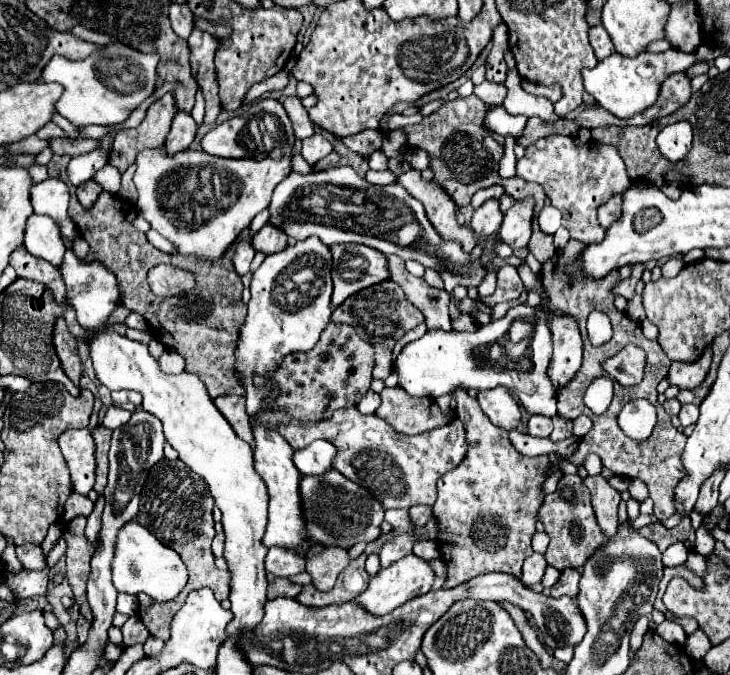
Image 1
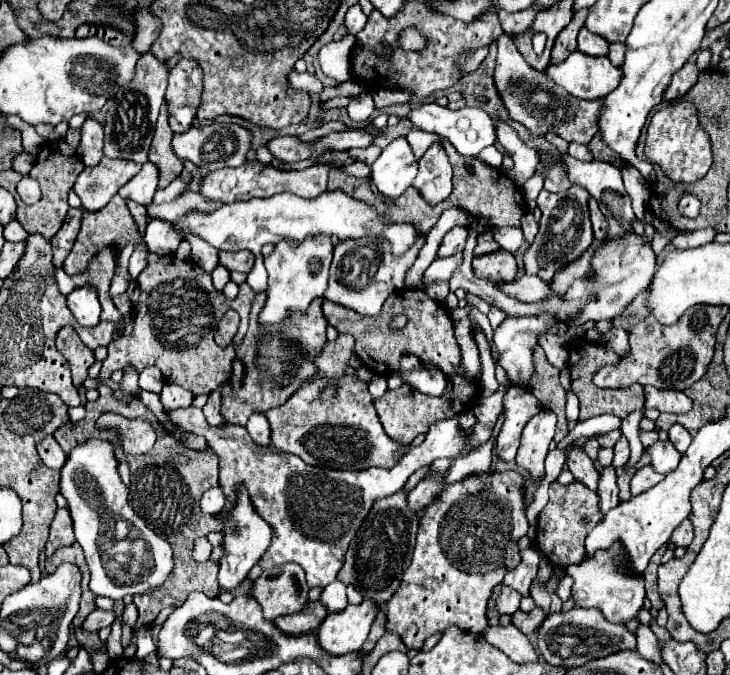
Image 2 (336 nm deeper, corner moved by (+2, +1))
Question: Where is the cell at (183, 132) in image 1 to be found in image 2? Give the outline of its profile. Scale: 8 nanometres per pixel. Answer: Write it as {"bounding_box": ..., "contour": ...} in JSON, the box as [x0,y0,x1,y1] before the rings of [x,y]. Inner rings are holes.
{"bounding_box":[119,162,159,204],"contour":[[[145,162],[141,172],[135,174],[121,190],[119,194],[123,198],[131,198],[139,204],[149,204],[153,200],[153,194],[157,190],[157,180],[159,180],[159,172],[157,166],[153,162]]]}

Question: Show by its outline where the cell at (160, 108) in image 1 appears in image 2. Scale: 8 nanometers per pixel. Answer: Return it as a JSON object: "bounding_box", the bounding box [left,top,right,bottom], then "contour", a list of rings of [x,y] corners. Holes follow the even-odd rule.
{"bounding_box":[75,158,141,212],"contour":[[[101,158],[97,166],[87,166],[77,182],[75,182],[75,192],[79,194],[83,208],[89,212],[99,210],[101,206],[107,206],[107,202],[113,198],[113,194],[119,192],[119,188],[131,180],[141,166],[137,162],[129,160],[109,160]]]}

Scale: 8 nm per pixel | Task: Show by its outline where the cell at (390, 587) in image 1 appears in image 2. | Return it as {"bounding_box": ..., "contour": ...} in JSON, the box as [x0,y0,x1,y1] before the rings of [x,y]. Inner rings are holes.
{"bounding_box":[319,600,377,656],"contour":[[[363,600],[361,604],[347,604],[343,610],[329,614],[319,626],[319,644],[333,656],[359,650],[377,618],[377,602]]]}

